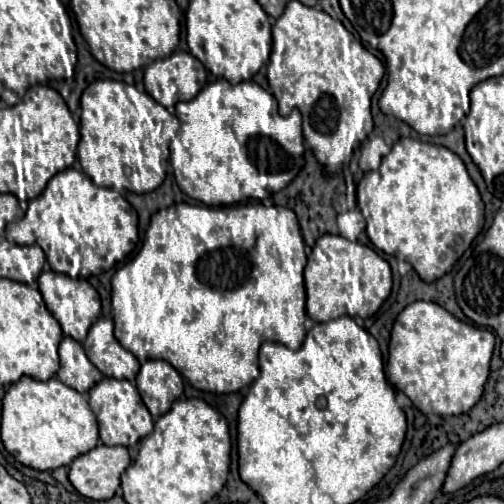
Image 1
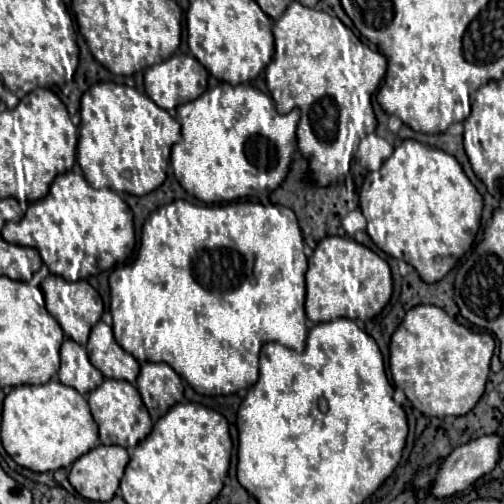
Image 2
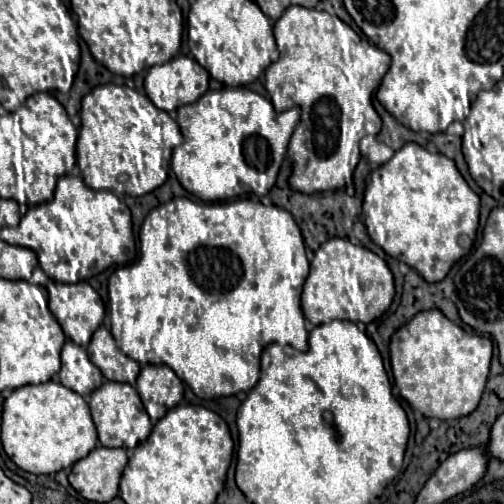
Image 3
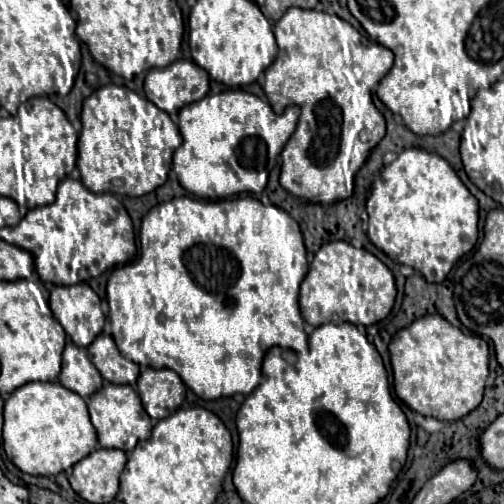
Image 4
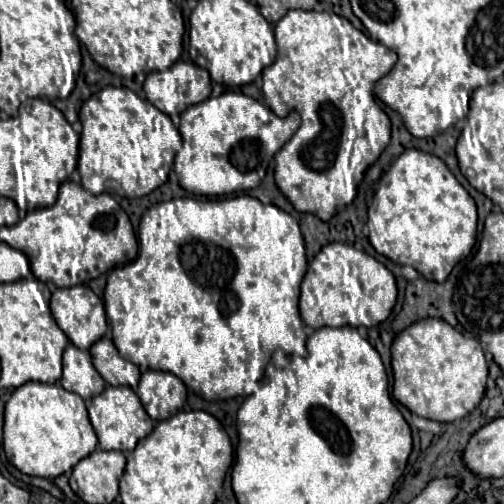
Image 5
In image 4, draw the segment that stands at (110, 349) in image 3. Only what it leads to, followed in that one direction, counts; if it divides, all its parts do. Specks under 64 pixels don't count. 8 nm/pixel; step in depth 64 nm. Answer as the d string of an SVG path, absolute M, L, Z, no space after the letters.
M102 332L96 336L96 340L88 346L88 354L92 364L100 370L100 374L112 382L112 384L130 384L136 386L139 377L139 366L132 360L126 360L110 334Z

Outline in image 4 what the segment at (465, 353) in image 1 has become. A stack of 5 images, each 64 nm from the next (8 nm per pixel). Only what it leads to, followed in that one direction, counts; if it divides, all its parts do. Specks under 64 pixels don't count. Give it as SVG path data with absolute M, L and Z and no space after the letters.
M428 314L398 330L390 342L394 392L412 410L438 420L458 420L482 402L488 378L488 342L466 334L440 314Z

